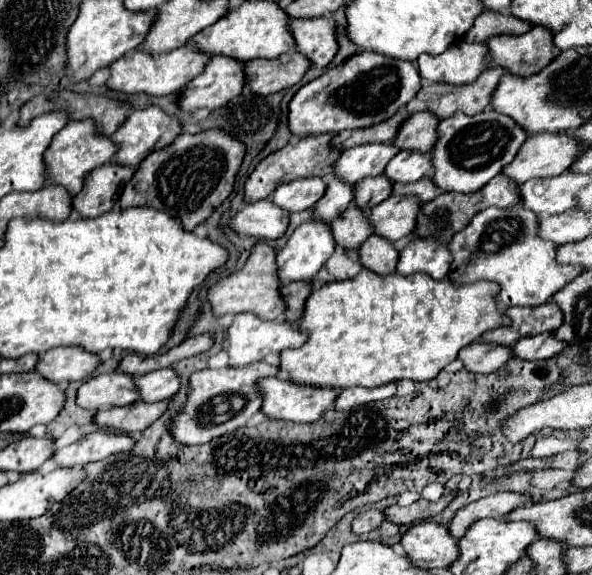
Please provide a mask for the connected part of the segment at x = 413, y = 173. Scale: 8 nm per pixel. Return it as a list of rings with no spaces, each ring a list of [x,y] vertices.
[[[400,151],[394,161],[386,167],[386,177],[394,183],[414,183],[426,175],[430,175],[434,165],[430,165],[430,153],[418,151]]]

